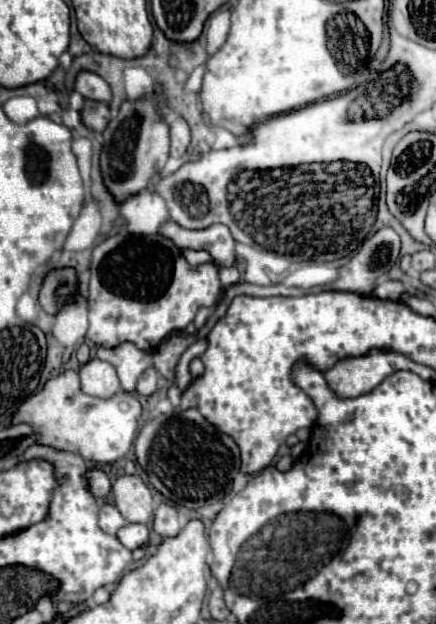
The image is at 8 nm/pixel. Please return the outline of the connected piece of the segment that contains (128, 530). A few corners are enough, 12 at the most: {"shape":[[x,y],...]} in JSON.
{"shape":[[127,524],[117,532],[123,546],[135,550],[149,540],[145,524]]}

